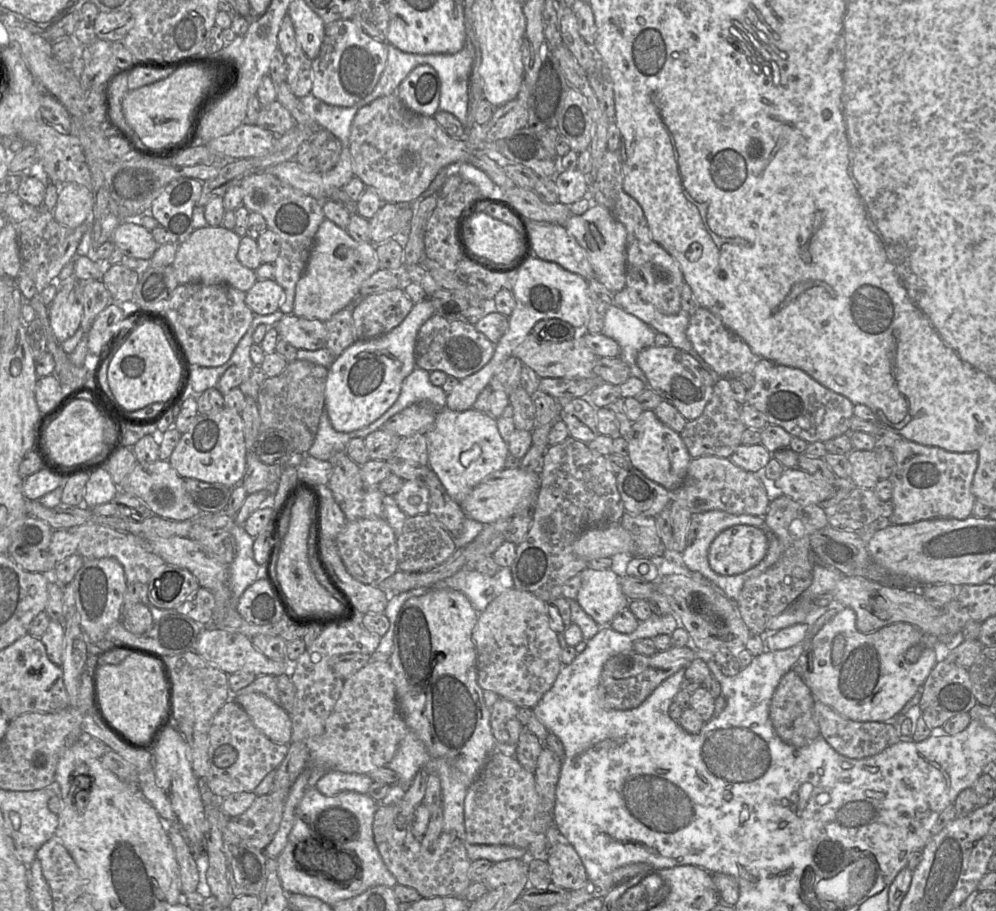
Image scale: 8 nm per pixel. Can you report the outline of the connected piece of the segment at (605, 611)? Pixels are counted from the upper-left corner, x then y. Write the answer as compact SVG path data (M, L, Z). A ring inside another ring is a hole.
M588 567L579 575L578 603L600 626L610 625L616 614L630 602L622 592L621 577L611 569L594 570Z

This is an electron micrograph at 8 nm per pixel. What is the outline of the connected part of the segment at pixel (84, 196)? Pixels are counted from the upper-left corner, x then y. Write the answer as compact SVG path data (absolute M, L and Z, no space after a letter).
M67 183L60 186L57 203L52 210L52 214L59 224L76 228L89 222L91 226L92 211L93 198L90 189L76 183Z

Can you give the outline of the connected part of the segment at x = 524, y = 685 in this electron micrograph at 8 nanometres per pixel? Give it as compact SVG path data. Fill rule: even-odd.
M508 589L479 614L473 630L477 652L477 680L483 690L491 690L518 707L534 708L551 689L563 664L557 632L551 628L547 602L534 594Z

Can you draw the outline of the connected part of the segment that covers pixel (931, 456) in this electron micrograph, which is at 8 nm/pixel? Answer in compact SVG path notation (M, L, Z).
M898 438L890 450L896 460L894 471L888 477L893 485L891 524L911 524L938 518L962 520L972 515L976 497L971 487L979 462L976 453L951 452L906 438Z

